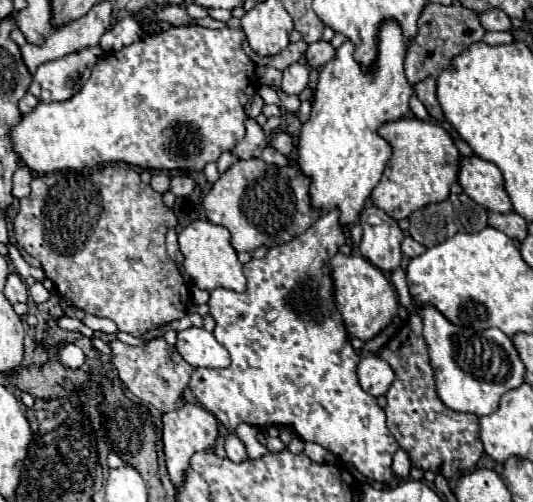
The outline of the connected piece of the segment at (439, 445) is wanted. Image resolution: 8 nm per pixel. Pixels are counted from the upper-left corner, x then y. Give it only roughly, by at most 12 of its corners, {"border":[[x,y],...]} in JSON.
{"border":[[413,311],[377,353],[395,371],[387,427],[445,477],[483,455],[479,417],[435,395]]}

